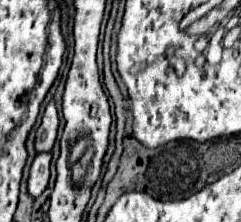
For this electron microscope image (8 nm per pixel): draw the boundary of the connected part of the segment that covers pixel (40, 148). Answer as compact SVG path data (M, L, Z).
M50 102L50 104L46 106L44 116L42 116L42 122L40 122L38 130L36 130L34 150L36 150L36 152L50 152L52 146L54 146L56 134L58 134L58 112L56 112L54 102Z

